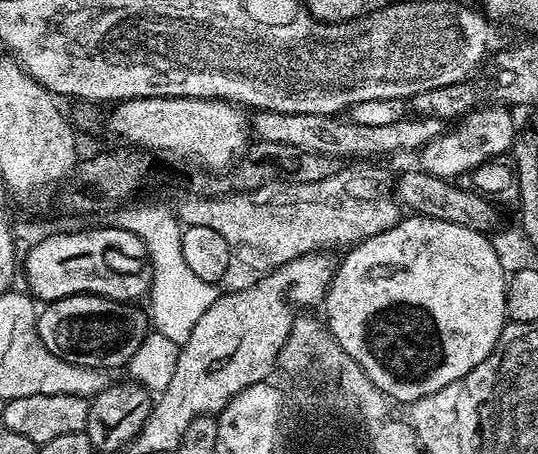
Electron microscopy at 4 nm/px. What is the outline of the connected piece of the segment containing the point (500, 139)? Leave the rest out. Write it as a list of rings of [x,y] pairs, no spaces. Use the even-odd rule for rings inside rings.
[[[492,106],[496,108],[480,108],[469,111],[468,115],[459,122],[453,123],[438,138],[434,138],[418,153],[419,167],[423,171],[441,176],[443,180],[459,178],[464,172],[477,168],[504,155],[516,143],[518,127],[512,121],[512,116],[507,107]]]

